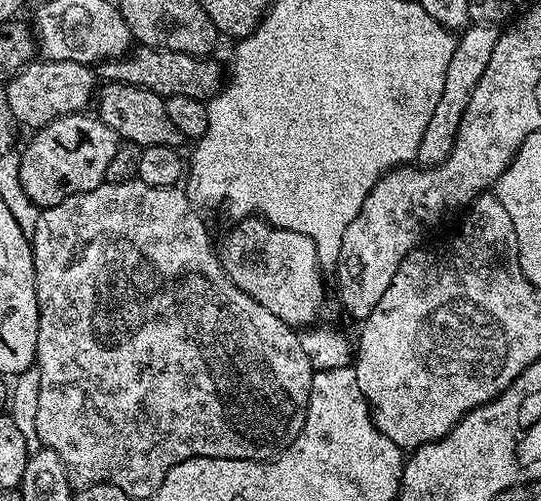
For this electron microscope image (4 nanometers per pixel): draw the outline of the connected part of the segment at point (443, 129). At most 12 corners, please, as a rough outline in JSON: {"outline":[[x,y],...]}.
{"outline":[[472,23],[456,39],[445,90],[417,157],[449,158],[465,106],[500,29]]}

